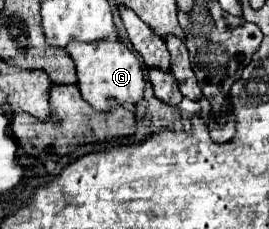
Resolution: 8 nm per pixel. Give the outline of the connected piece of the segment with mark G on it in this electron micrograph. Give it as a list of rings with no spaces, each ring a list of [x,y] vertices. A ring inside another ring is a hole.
[[[103,39],[103,41],[93,41],[93,43],[83,43],[83,41],[69,41],[65,47],[67,53],[73,57],[75,67],[77,67],[77,85],[87,103],[91,103],[95,109],[103,111],[113,105],[111,101],[117,103],[129,103],[135,105],[143,97],[143,67],[137,59],[137,55],[119,39]]]

